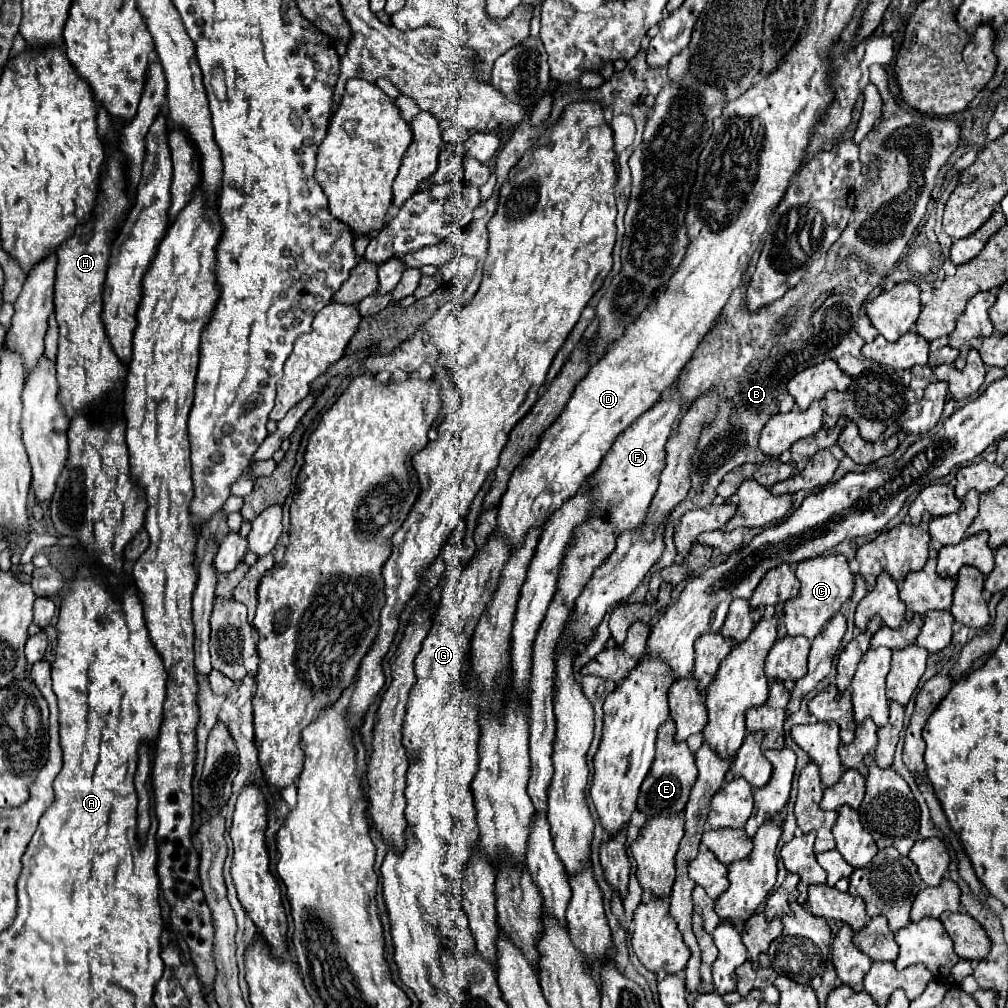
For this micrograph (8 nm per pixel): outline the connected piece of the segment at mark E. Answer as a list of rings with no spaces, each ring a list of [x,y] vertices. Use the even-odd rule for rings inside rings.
[[[667,720],[659,726],[657,732],[657,752],[653,766],[641,784],[641,794],[637,800],[637,808],[647,814],[647,818],[653,818],[657,814],[681,814],[685,810],[685,804],[689,800],[689,792],[697,780],[697,768],[695,768],[695,756],[689,750],[687,742],[675,740],[675,722]]]

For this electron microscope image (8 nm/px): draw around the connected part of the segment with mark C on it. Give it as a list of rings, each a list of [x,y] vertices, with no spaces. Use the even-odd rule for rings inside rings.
[[[837,554],[837,556],[817,556],[811,560],[803,560],[801,564],[797,564],[795,570],[799,582],[801,582],[801,592],[797,598],[791,598],[785,602],[783,608],[783,622],[787,628],[789,636],[805,636],[809,640],[813,640],[819,632],[821,626],[833,618],[841,606],[845,604],[845,600],[853,594],[855,582],[853,582],[853,572],[849,570],[849,562],[845,556]]]

